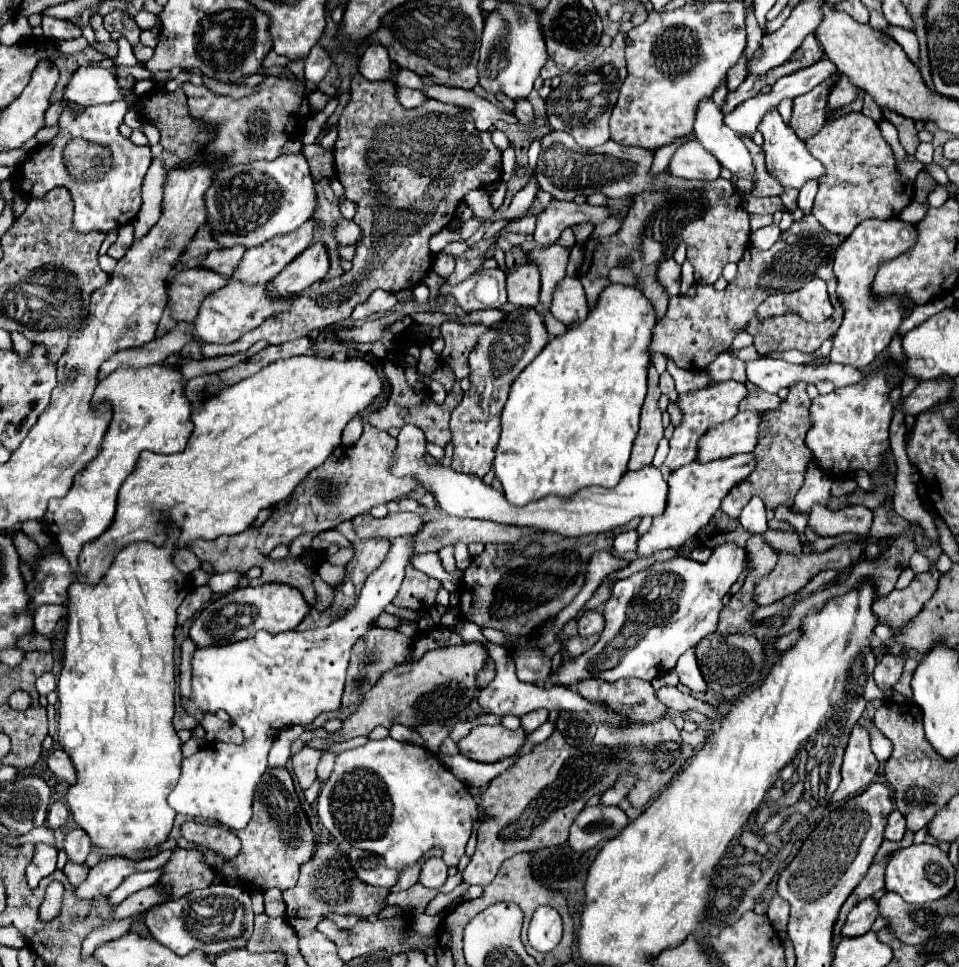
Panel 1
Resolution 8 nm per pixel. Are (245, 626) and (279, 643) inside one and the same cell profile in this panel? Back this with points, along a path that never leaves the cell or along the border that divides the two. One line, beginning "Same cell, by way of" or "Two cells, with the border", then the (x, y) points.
Two cells, with the border (223, 645), (252, 638), (259, 630), (268, 630), (271, 634), (278, 634), (279, 632), (298, 629)

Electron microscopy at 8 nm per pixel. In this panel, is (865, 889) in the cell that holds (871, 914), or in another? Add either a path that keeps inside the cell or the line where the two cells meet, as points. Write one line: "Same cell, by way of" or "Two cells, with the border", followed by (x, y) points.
Two cells, with the border (844, 937), (842, 935), (842, 929), (845, 925), (849, 912), (859, 902), (862, 902), (863, 900), (866, 900), (867, 898), (871, 897)

